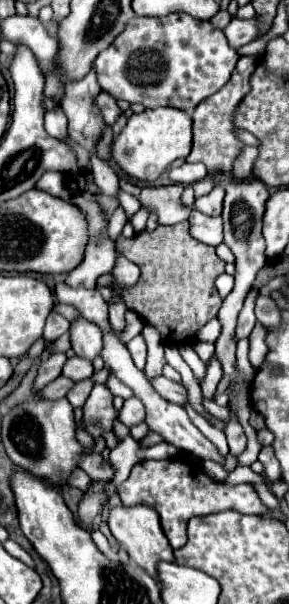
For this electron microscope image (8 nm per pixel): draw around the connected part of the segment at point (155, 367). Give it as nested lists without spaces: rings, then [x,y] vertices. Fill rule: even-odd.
[[[144,324],[144,330],[142,330],[142,336],[146,338],[147,344],[147,362],[146,368],[144,368],[144,374],[148,378],[154,378],[162,373],[163,365],[166,360],[164,357],[164,346],[162,340],[160,340],[160,332],[148,324]]]

